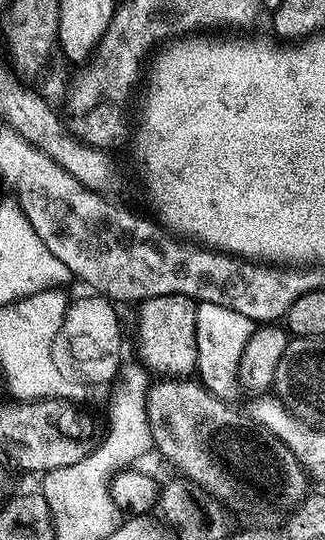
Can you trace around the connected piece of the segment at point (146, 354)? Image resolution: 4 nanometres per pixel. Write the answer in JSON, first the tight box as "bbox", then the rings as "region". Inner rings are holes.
{"bbox":[135,295,197,379],"region":[[[157,295],[138,302],[139,318],[135,321],[135,349],[137,360],[152,374],[163,379],[183,379],[196,372],[197,363],[197,311],[195,300],[185,295]]]}

